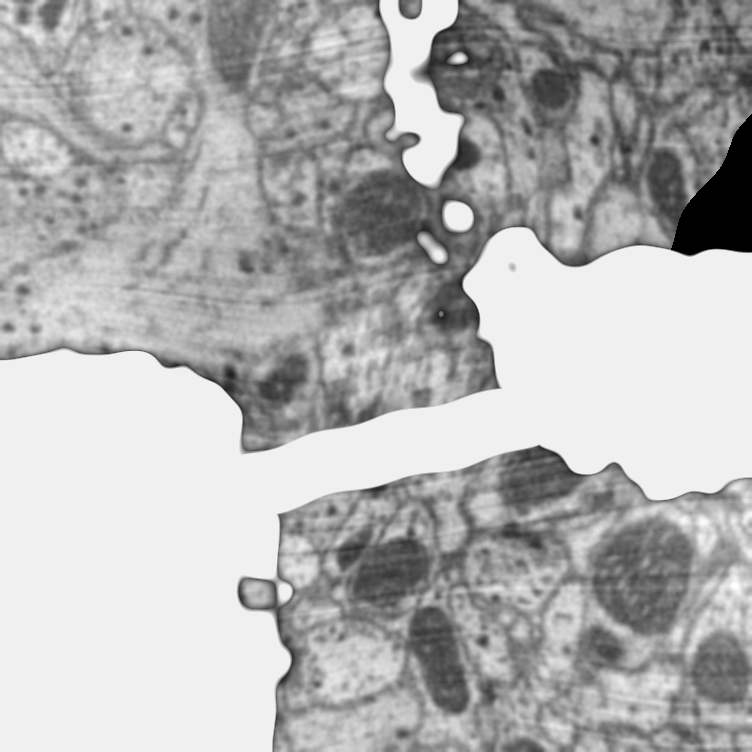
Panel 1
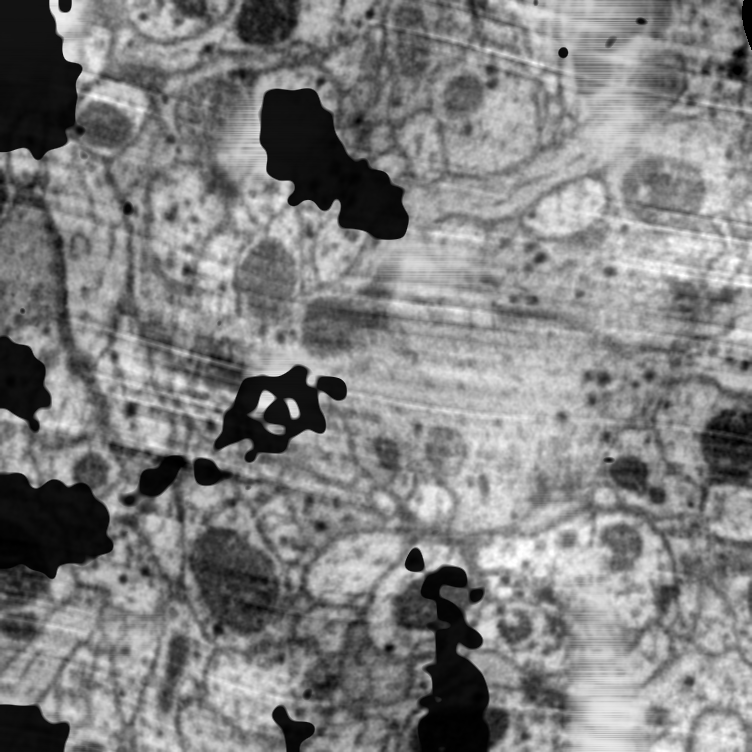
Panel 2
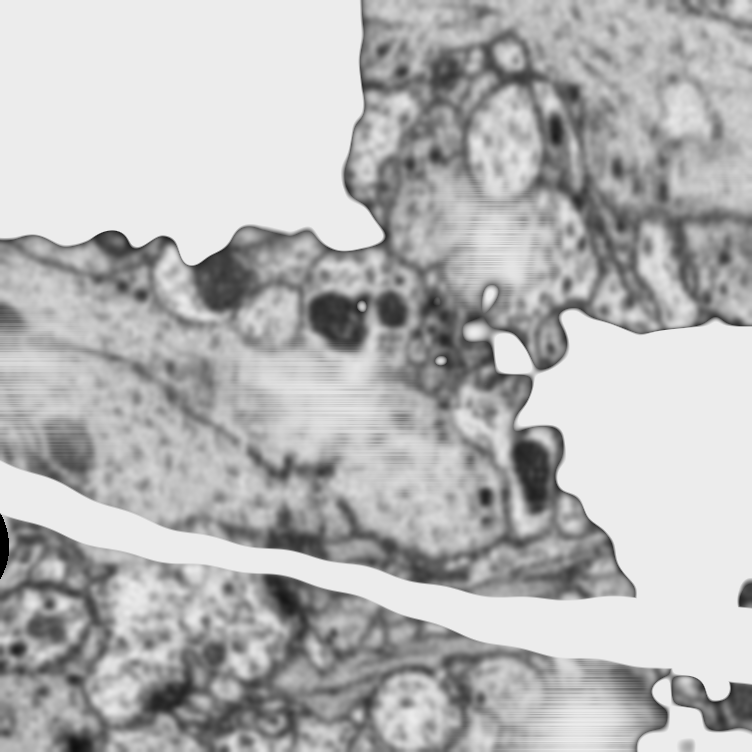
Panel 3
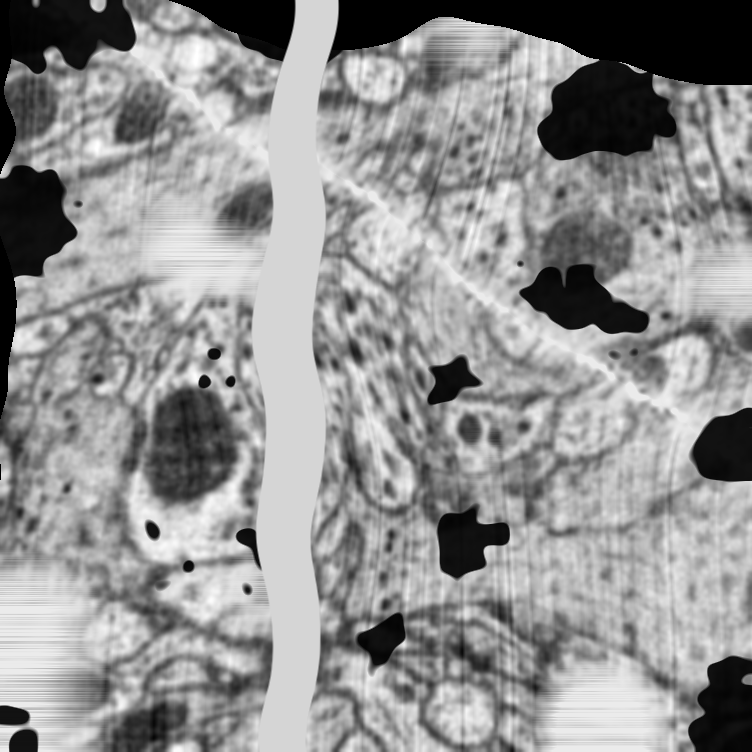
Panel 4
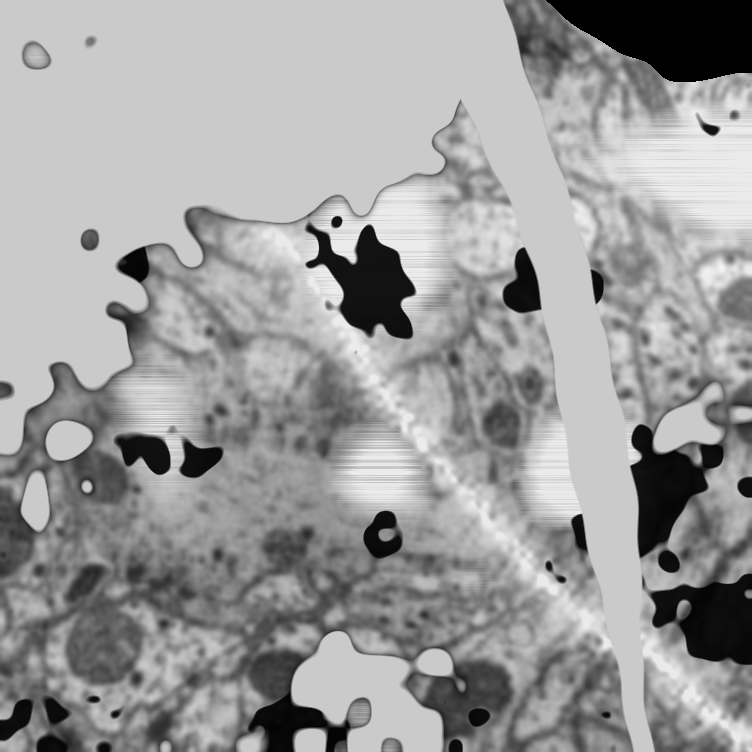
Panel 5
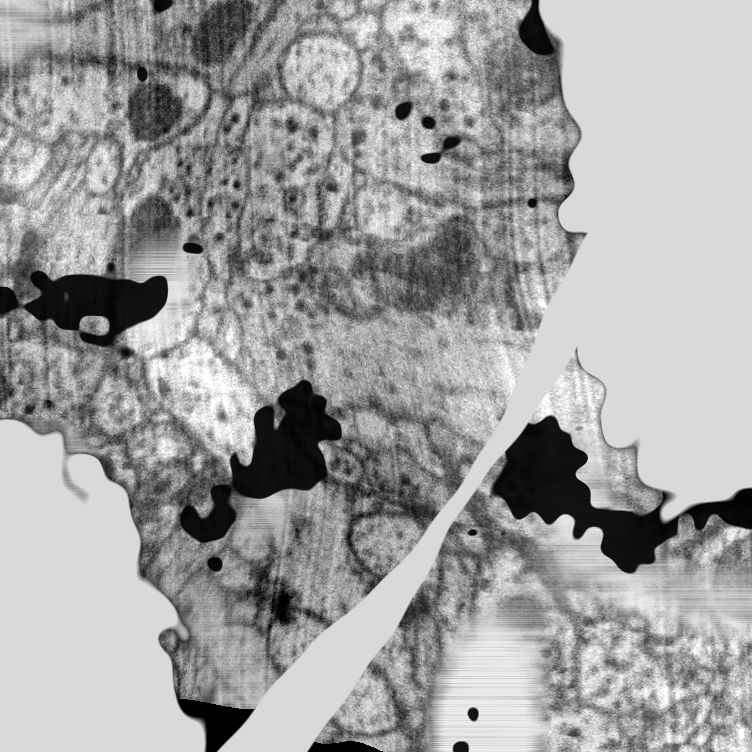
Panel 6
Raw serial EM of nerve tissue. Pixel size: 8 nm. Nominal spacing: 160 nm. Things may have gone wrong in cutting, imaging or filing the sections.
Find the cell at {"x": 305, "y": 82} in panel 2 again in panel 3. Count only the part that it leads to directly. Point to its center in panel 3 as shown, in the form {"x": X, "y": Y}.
{"x": 502, "y": 145}

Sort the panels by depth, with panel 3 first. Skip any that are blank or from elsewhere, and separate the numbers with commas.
3, 4, 6, 5, 2, 1

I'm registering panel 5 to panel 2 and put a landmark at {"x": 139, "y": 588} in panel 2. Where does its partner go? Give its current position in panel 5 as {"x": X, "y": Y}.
{"x": 570, "y": 744}

